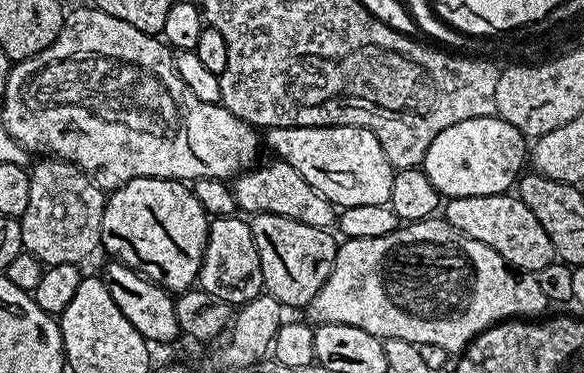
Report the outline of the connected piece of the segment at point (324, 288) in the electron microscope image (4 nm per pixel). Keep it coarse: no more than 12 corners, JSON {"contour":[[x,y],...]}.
{"contour":[[442,217],[344,238],[306,318],[462,353],[548,310]]}

